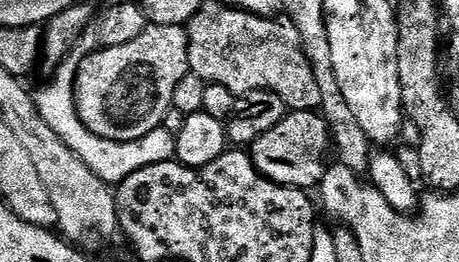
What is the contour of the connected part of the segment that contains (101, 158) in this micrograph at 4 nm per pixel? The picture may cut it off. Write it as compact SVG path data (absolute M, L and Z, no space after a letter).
M69 53L49 77L53 78L49 80L48 86L42 87L40 91L37 89L34 94L42 120L46 120L46 124L50 124L54 132L58 132L62 144L66 144L66 148L70 148L70 152L74 152L74 156L78 156L78 160L82 160L82 164L86 164L86 168L94 172L94 176L109 184L124 182L126 176L138 172L138 168L173 161L176 157L176 136L164 129L150 132L133 142L115 142L102 136L94 136L94 132L90 132L90 128L82 124L76 107L76 73L80 67L80 59L79 53Z

